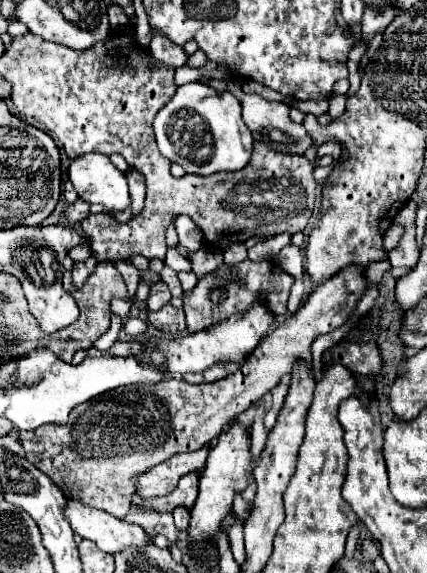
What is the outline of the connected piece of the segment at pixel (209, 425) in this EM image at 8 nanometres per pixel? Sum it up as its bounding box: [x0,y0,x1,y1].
[20,266,366,518]

